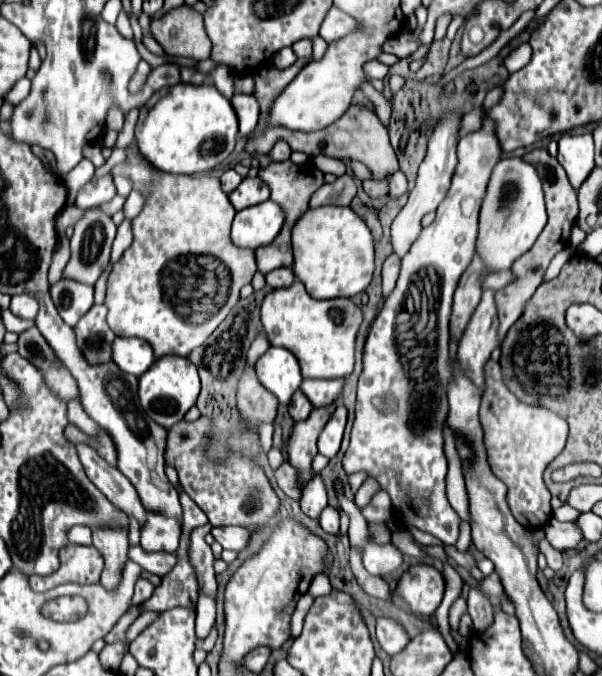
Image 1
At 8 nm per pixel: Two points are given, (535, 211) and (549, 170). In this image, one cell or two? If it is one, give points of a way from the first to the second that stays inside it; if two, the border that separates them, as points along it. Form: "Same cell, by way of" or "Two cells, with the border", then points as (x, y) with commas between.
Two cells, with the border (511, 270), (516, 259), (532, 248), (532, 245), (534, 245), (547, 223), (547, 209), (542, 178), (536, 166), (526, 161), (523, 157)

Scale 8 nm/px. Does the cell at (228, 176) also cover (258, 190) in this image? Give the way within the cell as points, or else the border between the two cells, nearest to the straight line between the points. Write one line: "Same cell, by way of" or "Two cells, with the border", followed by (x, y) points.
Two cells, with the border (228, 194), (232, 193), (232, 191), (234, 191), (234, 189), (236, 189), (236, 187), (240, 185), (240, 183), (243, 181), (243, 178)

